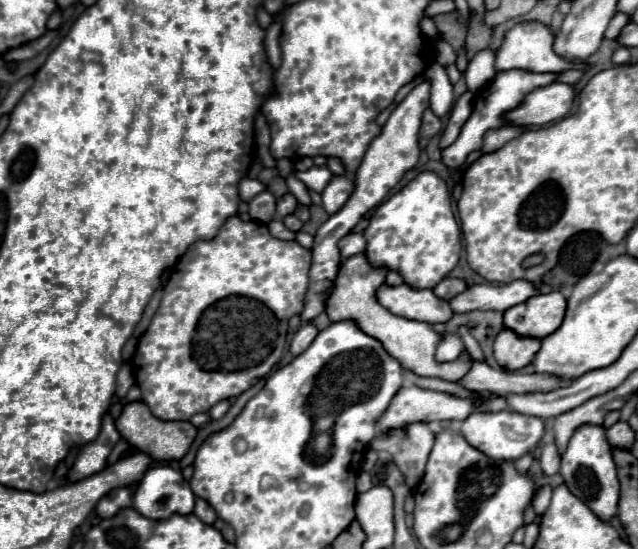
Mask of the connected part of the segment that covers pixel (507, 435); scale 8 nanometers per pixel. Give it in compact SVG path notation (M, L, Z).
M475 411L461 425L463 425L461 427L463 437L469 441L469 445L479 449L493 461L515 461L523 457L525 453L531 453L539 445L545 433L543 419L513 413L513 411L499 411L499 413L477 413Z

